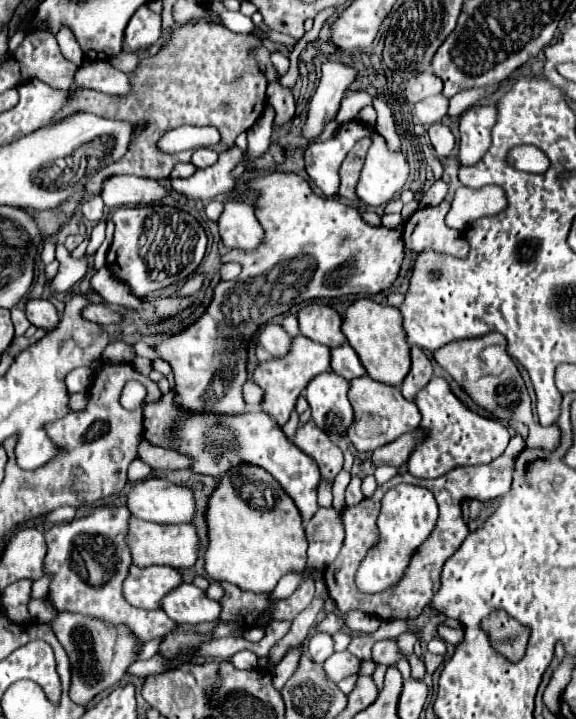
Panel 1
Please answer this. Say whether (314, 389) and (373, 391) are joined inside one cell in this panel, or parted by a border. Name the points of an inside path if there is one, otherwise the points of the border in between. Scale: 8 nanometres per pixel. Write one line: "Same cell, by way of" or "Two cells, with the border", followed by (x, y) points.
Two cells, with the border (346, 436), (347, 429), (351, 426), (351, 423), (353, 422), (353, 408), (347, 397), (348, 390), (350, 389), (350, 381)

